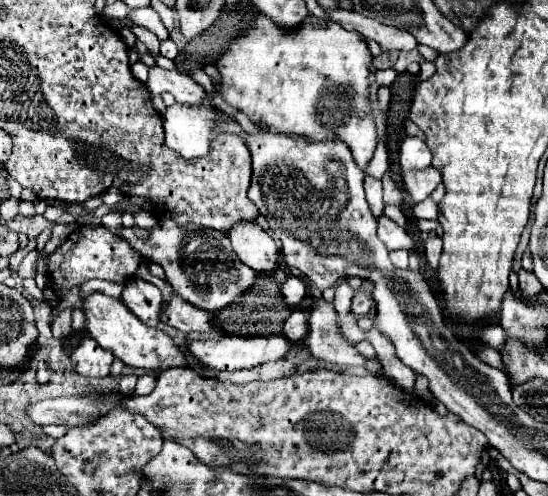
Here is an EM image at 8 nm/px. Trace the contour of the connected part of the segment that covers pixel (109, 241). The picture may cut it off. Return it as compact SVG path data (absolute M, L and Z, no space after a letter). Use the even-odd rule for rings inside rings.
M83 225L83 227L75 229L67 237L67 241L51 255L49 265L47 265L47 273L55 283L57 295L65 295L71 287L85 283L87 279L107 279L107 281L125 283L127 279L135 277L137 271L141 267L145 267L147 263L149 261L139 251L135 251L135 247L131 247L129 241L111 233L107 227ZM53 257L59 257L59 259L53 259Z

